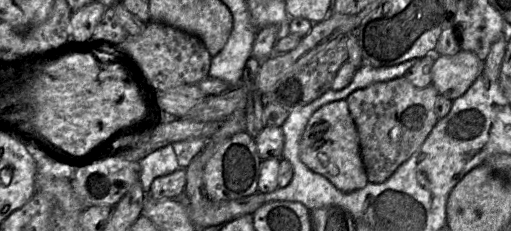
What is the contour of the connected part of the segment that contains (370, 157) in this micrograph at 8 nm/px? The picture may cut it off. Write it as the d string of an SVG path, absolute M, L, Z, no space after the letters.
M402 76L355 90L346 98L349 112L358 132L361 158L368 182L375 184L385 182L420 148L438 120L434 110L438 96L438 91L433 85L417 88Z

